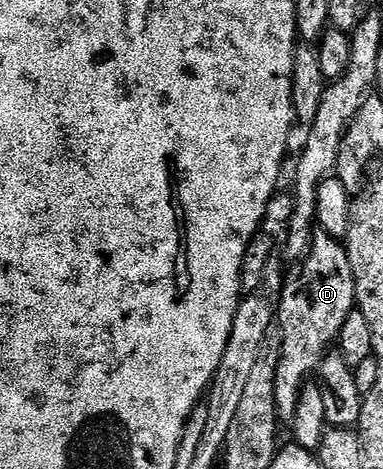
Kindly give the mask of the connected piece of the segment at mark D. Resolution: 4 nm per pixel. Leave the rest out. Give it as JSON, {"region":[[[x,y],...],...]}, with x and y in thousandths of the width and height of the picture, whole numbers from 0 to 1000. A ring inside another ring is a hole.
{"region":[[[843,493],[817,495],[802,546],[783,567],[783,591],[755,588],[744,597],[726,652],[736,731],[715,834],[721,885],[742,902],[760,900],[773,883],[783,836],[812,806],[804,802],[833,789],[849,757],[880,733],[893,693],[932,657],[930,597],[896,512]]]}

